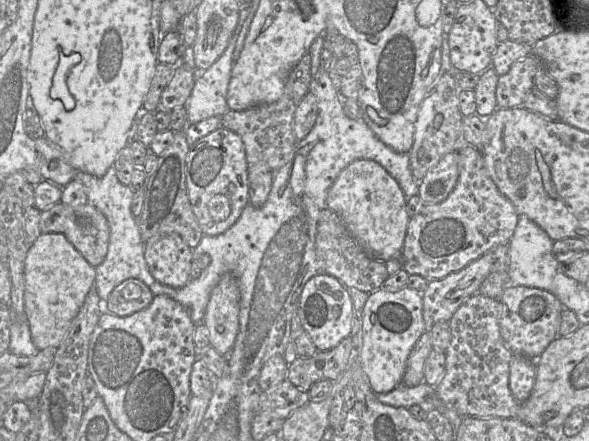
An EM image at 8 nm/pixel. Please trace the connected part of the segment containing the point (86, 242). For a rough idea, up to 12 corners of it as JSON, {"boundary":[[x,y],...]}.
{"boundary":[[59,202],[42,233],[63,234],[91,266],[105,260],[110,228],[93,205]]}

